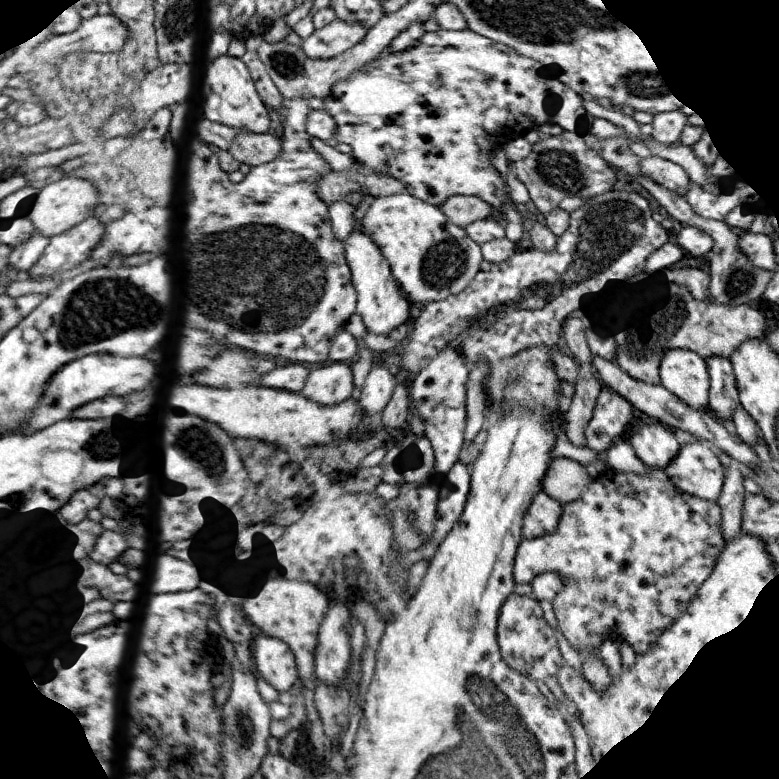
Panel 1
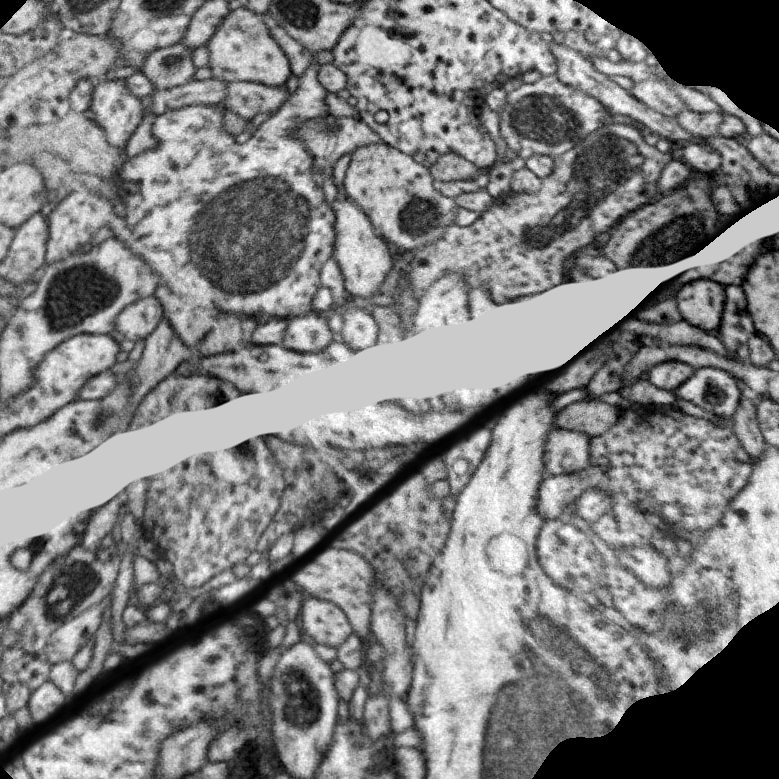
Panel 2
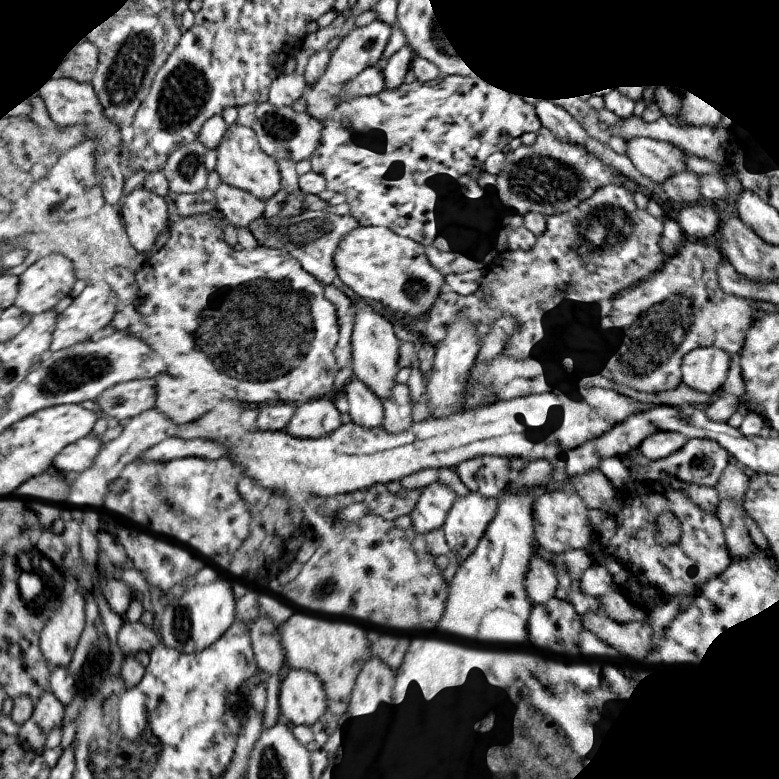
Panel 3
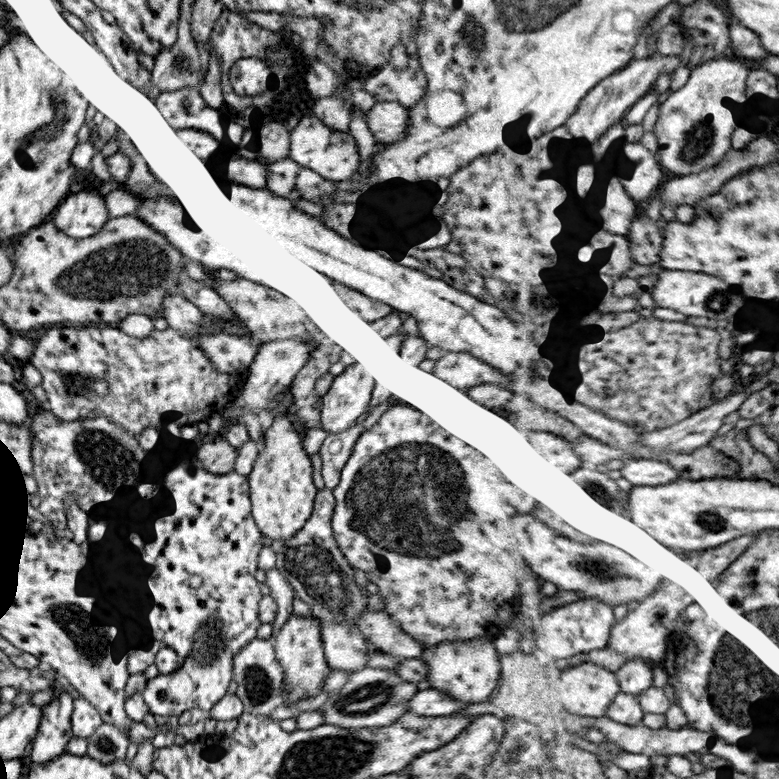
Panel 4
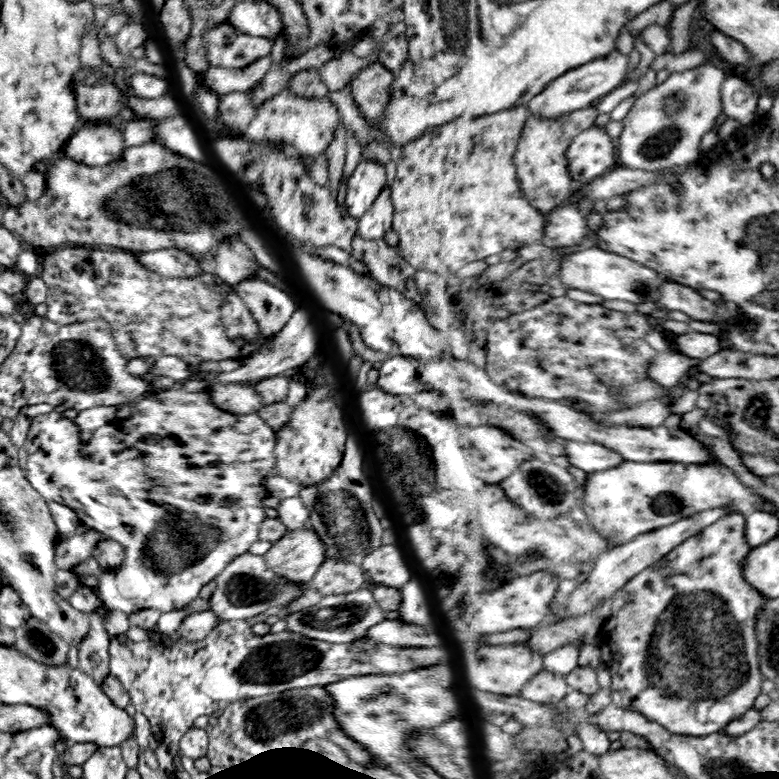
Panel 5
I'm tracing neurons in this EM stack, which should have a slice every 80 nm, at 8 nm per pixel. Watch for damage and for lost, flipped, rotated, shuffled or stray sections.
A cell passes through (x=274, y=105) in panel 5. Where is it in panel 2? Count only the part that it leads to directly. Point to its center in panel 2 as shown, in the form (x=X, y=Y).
(x=566, y=452)

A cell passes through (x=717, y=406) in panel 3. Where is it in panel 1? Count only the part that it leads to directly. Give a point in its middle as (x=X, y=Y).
(x=723, y=395)

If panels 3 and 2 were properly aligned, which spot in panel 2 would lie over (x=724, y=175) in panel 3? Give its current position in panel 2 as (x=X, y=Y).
(x=741, y=117)

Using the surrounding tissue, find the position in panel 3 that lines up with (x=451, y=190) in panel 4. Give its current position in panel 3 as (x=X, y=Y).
(x=443, y=568)

